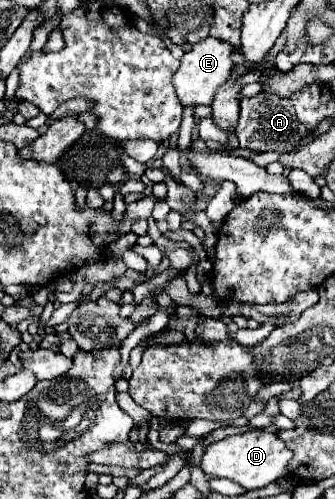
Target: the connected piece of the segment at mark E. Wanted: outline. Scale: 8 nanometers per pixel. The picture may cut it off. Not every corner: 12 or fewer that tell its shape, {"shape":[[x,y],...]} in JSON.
{"shape":[[208,36],[172,76],[182,106],[210,106],[234,48]]}

